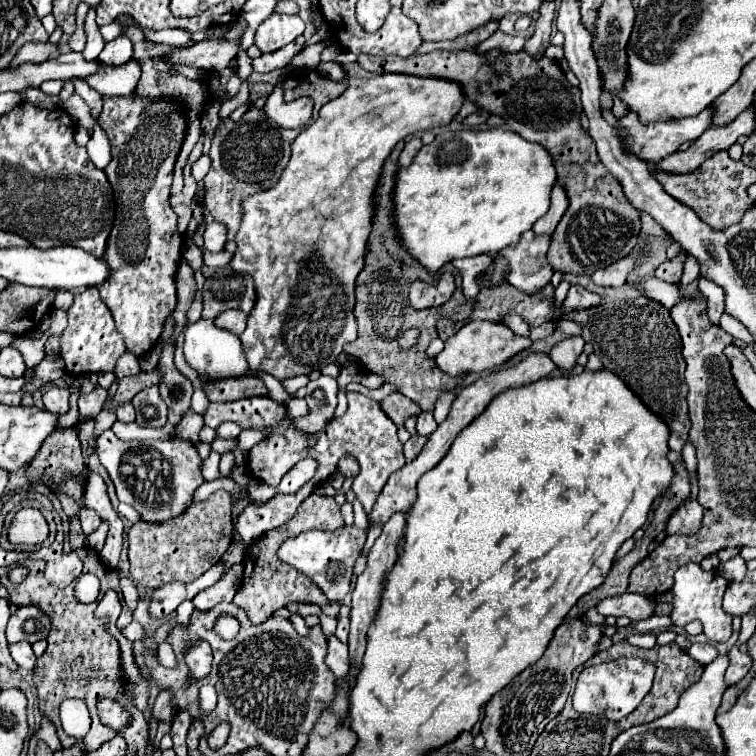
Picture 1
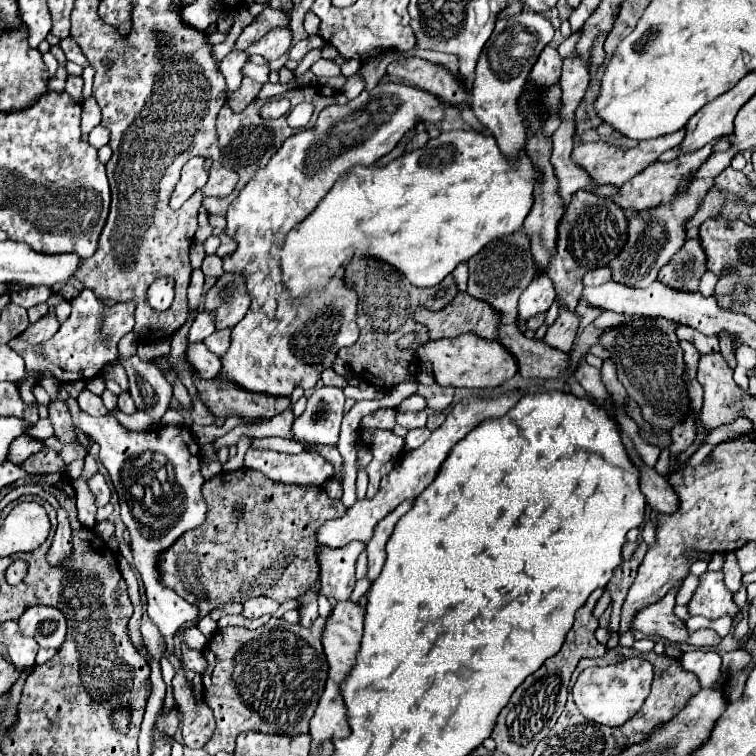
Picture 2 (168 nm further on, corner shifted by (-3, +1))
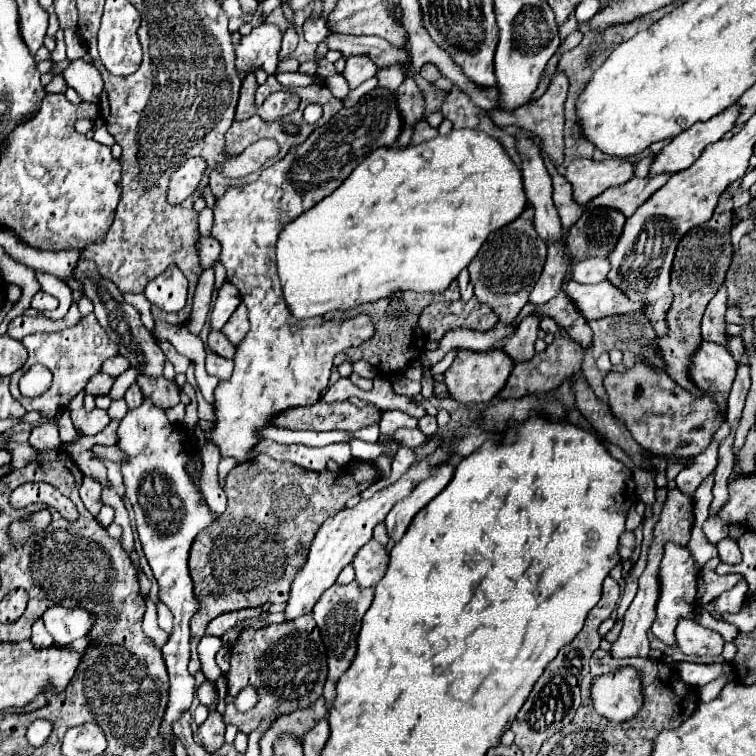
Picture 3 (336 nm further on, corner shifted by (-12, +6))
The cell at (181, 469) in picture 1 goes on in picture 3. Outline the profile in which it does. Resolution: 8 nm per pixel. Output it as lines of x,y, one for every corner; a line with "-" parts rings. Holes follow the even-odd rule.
144,400
140,408
128,410
118,428
118,448
126,454
126,460
120,464
126,498
132,504
136,514
136,530
140,536
142,550
152,568
152,574
160,586
160,600
170,608
174,616
174,630
162,648
162,656
166,660
168,676
170,676
170,694
164,718
160,722
160,738
170,752
178,742
172,722
176,722
182,712
190,710
194,700
196,682
188,672
190,660
190,618
198,610
198,602
192,594
192,578
188,574
188,550
198,532
208,528
218,516
210,512
208,502
192,476
188,474
188,462
194,456
196,448
188,440
184,426
172,424
162,408
156,408
150,400
-
160,476
160,478
158,478
-
148,480
148,482
144,482
-
162,482
160,494
156,488

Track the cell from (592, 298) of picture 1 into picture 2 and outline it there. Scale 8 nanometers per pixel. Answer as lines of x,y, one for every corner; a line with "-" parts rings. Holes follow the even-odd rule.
567,307
559,309
559,317
555,321
555,325
551,325
543,337
543,341
551,347
557,347
563,353
569,353
575,333
577,333
577,325
579,325
579,315
567,311

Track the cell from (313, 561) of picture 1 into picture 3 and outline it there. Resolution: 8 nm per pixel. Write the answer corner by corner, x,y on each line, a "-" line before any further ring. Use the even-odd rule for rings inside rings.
370,540
366,546
362,546
356,552
350,566
354,568
354,574
356,574
354,580
356,580
358,588
362,588
362,590
372,588
378,584
378,580
386,572
386,566
388,566
386,550
376,540

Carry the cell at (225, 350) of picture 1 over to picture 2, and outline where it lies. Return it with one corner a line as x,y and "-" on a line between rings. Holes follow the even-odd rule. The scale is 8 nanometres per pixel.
199,313
197,319
193,321
191,325
191,331
189,331
189,341
191,343
197,343
197,341
203,341
205,337
209,337
211,333
215,331
215,315
213,313

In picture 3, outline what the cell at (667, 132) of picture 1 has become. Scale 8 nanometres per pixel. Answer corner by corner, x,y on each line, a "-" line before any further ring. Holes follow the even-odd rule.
576,158
564,170
564,176
574,188
574,200
584,206
600,196
606,188
628,182
634,176
634,166
636,164
626,158
606,158
600,162

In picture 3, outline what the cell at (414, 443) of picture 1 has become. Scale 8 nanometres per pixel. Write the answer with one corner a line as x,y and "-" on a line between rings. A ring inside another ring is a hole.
424,416
424,418
420,420
418,428
422,430
422,434
424,434
424,436
432,436
432,434
436,434
436,430
438,430
436,418
434,418
434,416

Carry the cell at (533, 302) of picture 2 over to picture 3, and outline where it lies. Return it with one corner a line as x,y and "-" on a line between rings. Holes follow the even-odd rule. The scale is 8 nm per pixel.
532,312
516,326
516,332
506,338
504,352
512,356
514,362
526,362
532,358
536,334
538,334
538,322
540,322
540,316

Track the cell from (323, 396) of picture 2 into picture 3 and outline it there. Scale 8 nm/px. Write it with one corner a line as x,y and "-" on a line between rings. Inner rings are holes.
350,438
348,444
352,448
352,456
358,456
362,460
376,460
378,454
384,452
384,450
380,450
380,444
378,446
372,446
372,444
366,444
366,442
358,440
358,438

